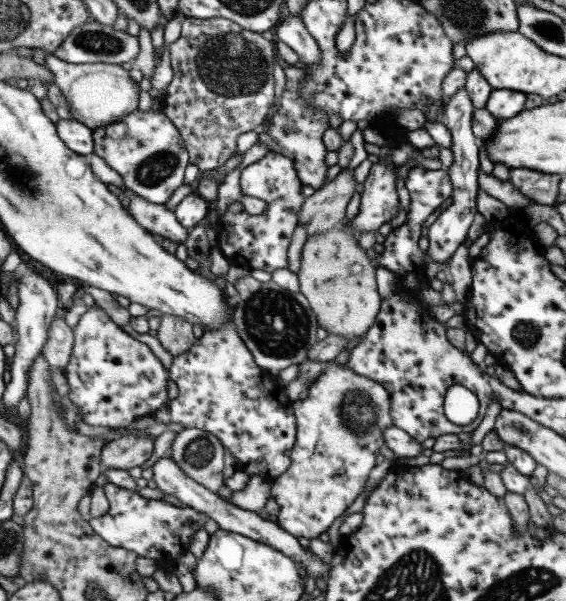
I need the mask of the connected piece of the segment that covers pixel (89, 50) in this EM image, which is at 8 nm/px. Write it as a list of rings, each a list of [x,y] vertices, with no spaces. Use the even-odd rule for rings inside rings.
[[[90,20],[71,30],[71,33],[63,39],[63,43],[55,49],[54,54],[63,61],[71,63],[132,63],[139,53],[139,38],[126,31],[115,30],[113,26],[107,26]]]

